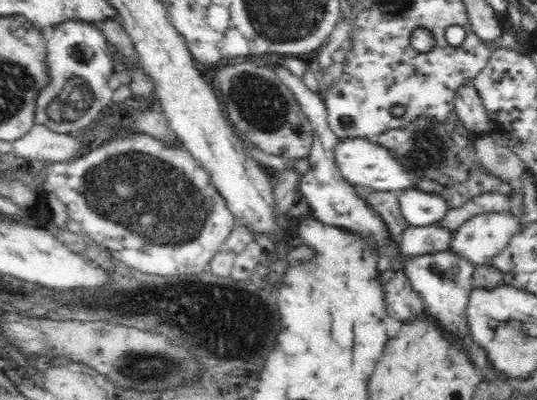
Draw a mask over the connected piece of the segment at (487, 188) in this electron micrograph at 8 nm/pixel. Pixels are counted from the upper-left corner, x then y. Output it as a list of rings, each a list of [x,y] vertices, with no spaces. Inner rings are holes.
[[[451,111],[445,121],[436,121],[430,117],[417,117],[401,129],[387,129],[378,136],[377,143],[387,147],[405,169],[415,171],[417,181],[413,188],[425,193],[440,195],[447,200],[450,208],[461,208],[472,197],[481,193],[499,192],[510,195],[513,188],[490,173],[477,159],[474,143],[479,135],[469,131]]]

